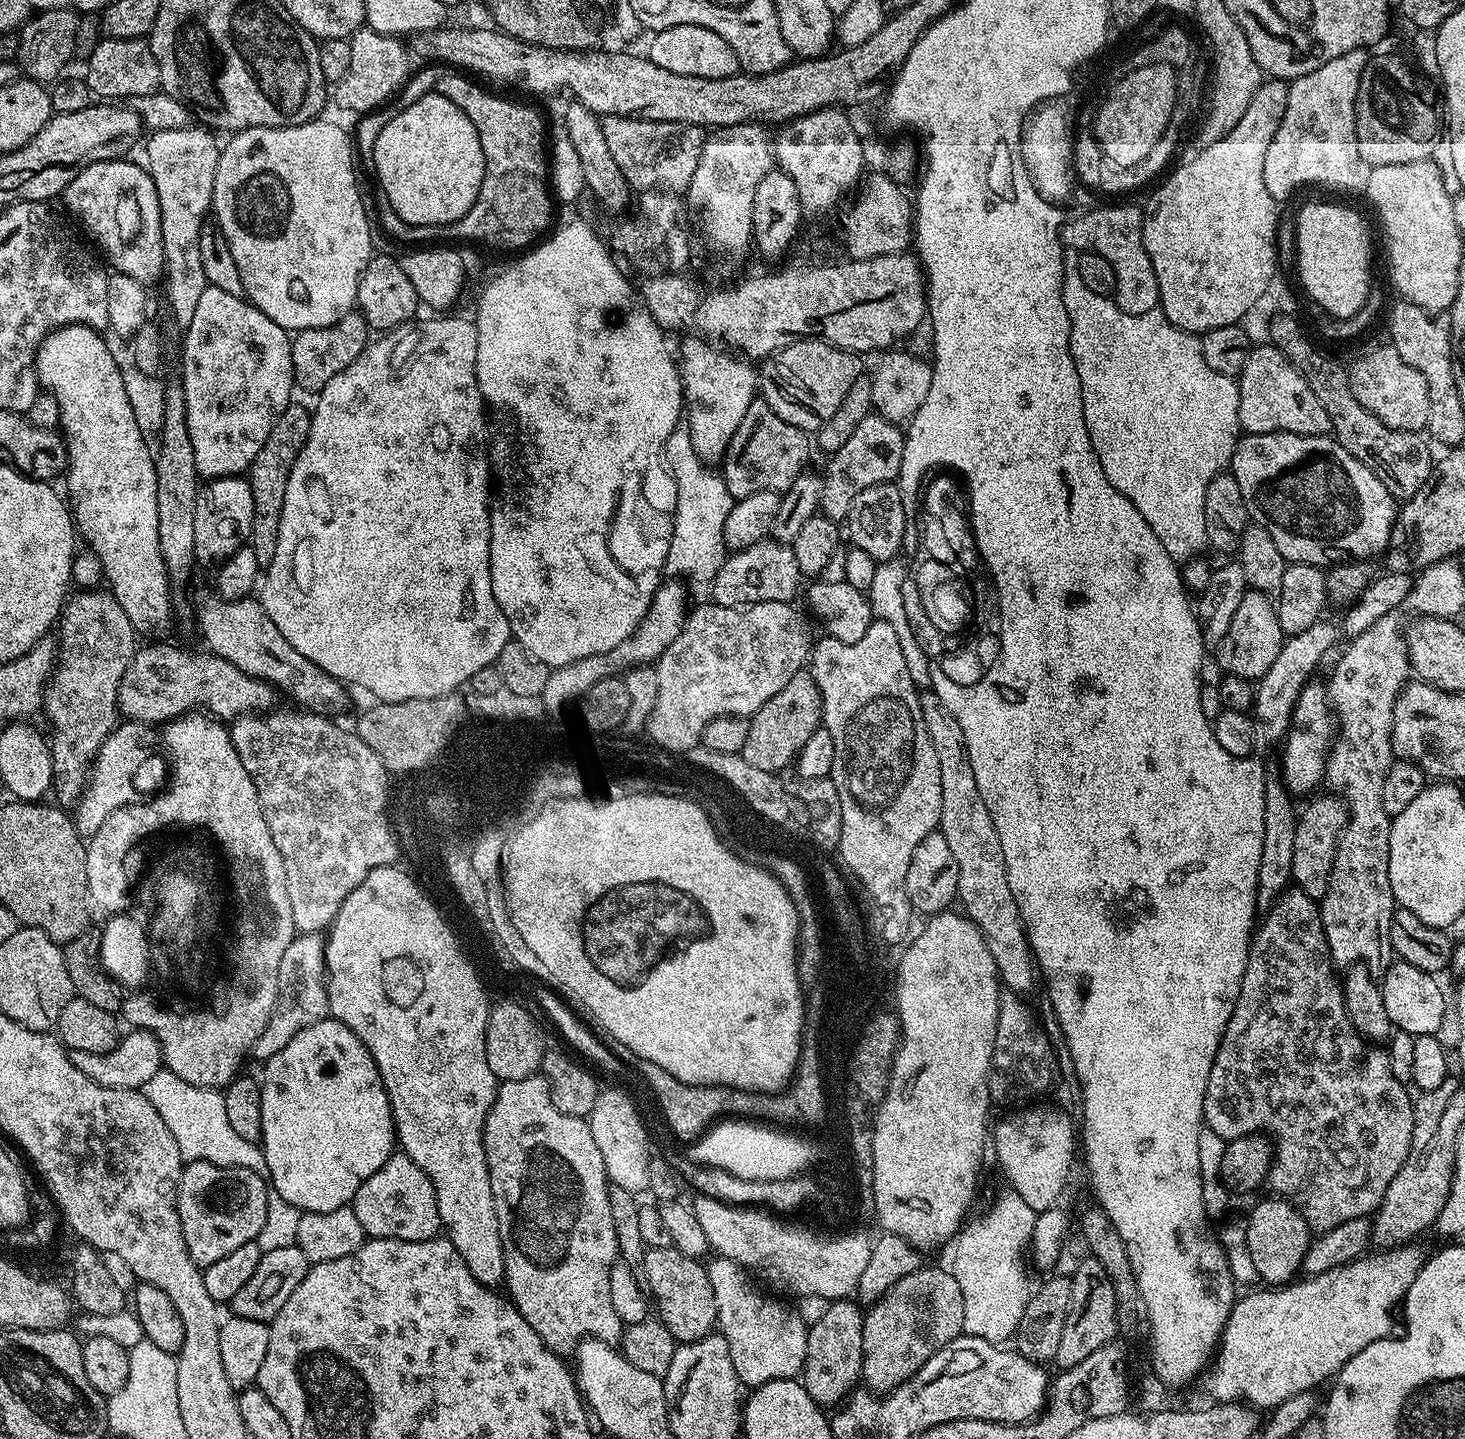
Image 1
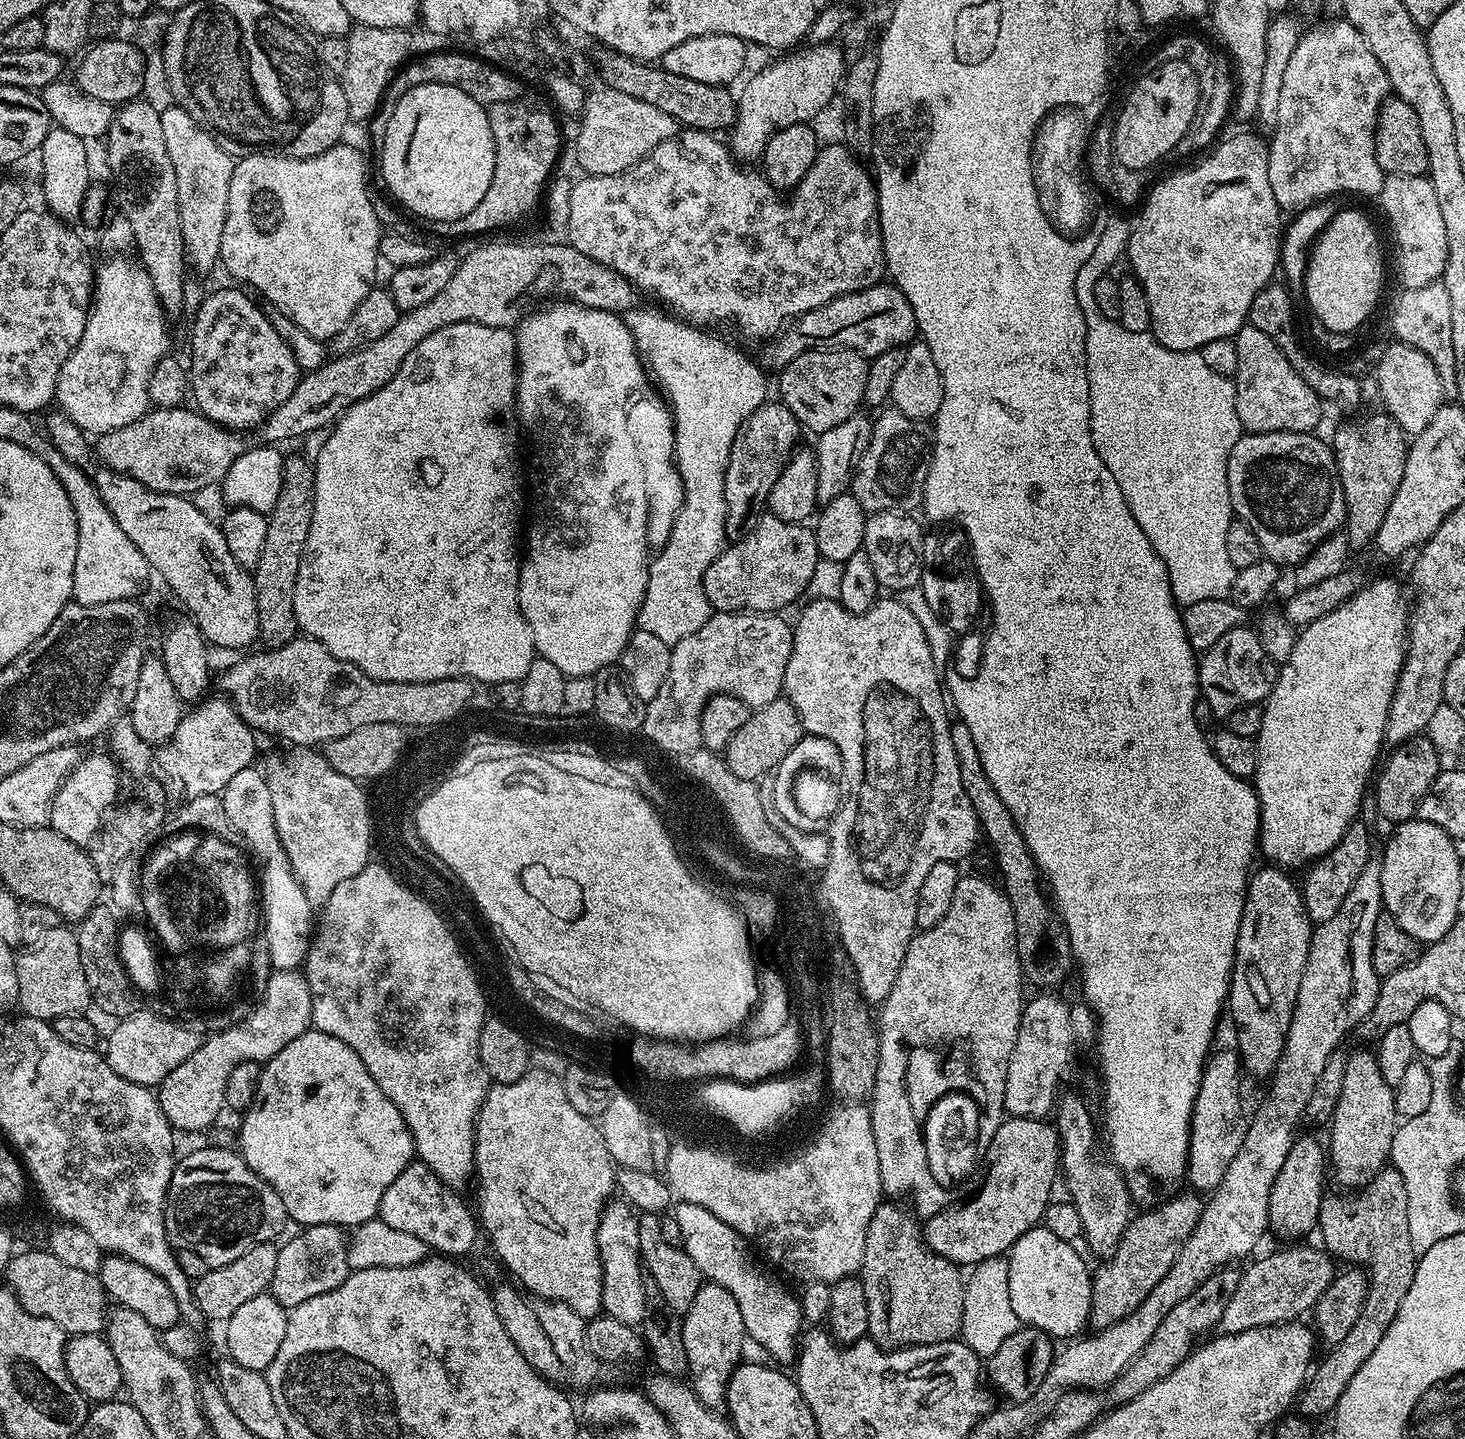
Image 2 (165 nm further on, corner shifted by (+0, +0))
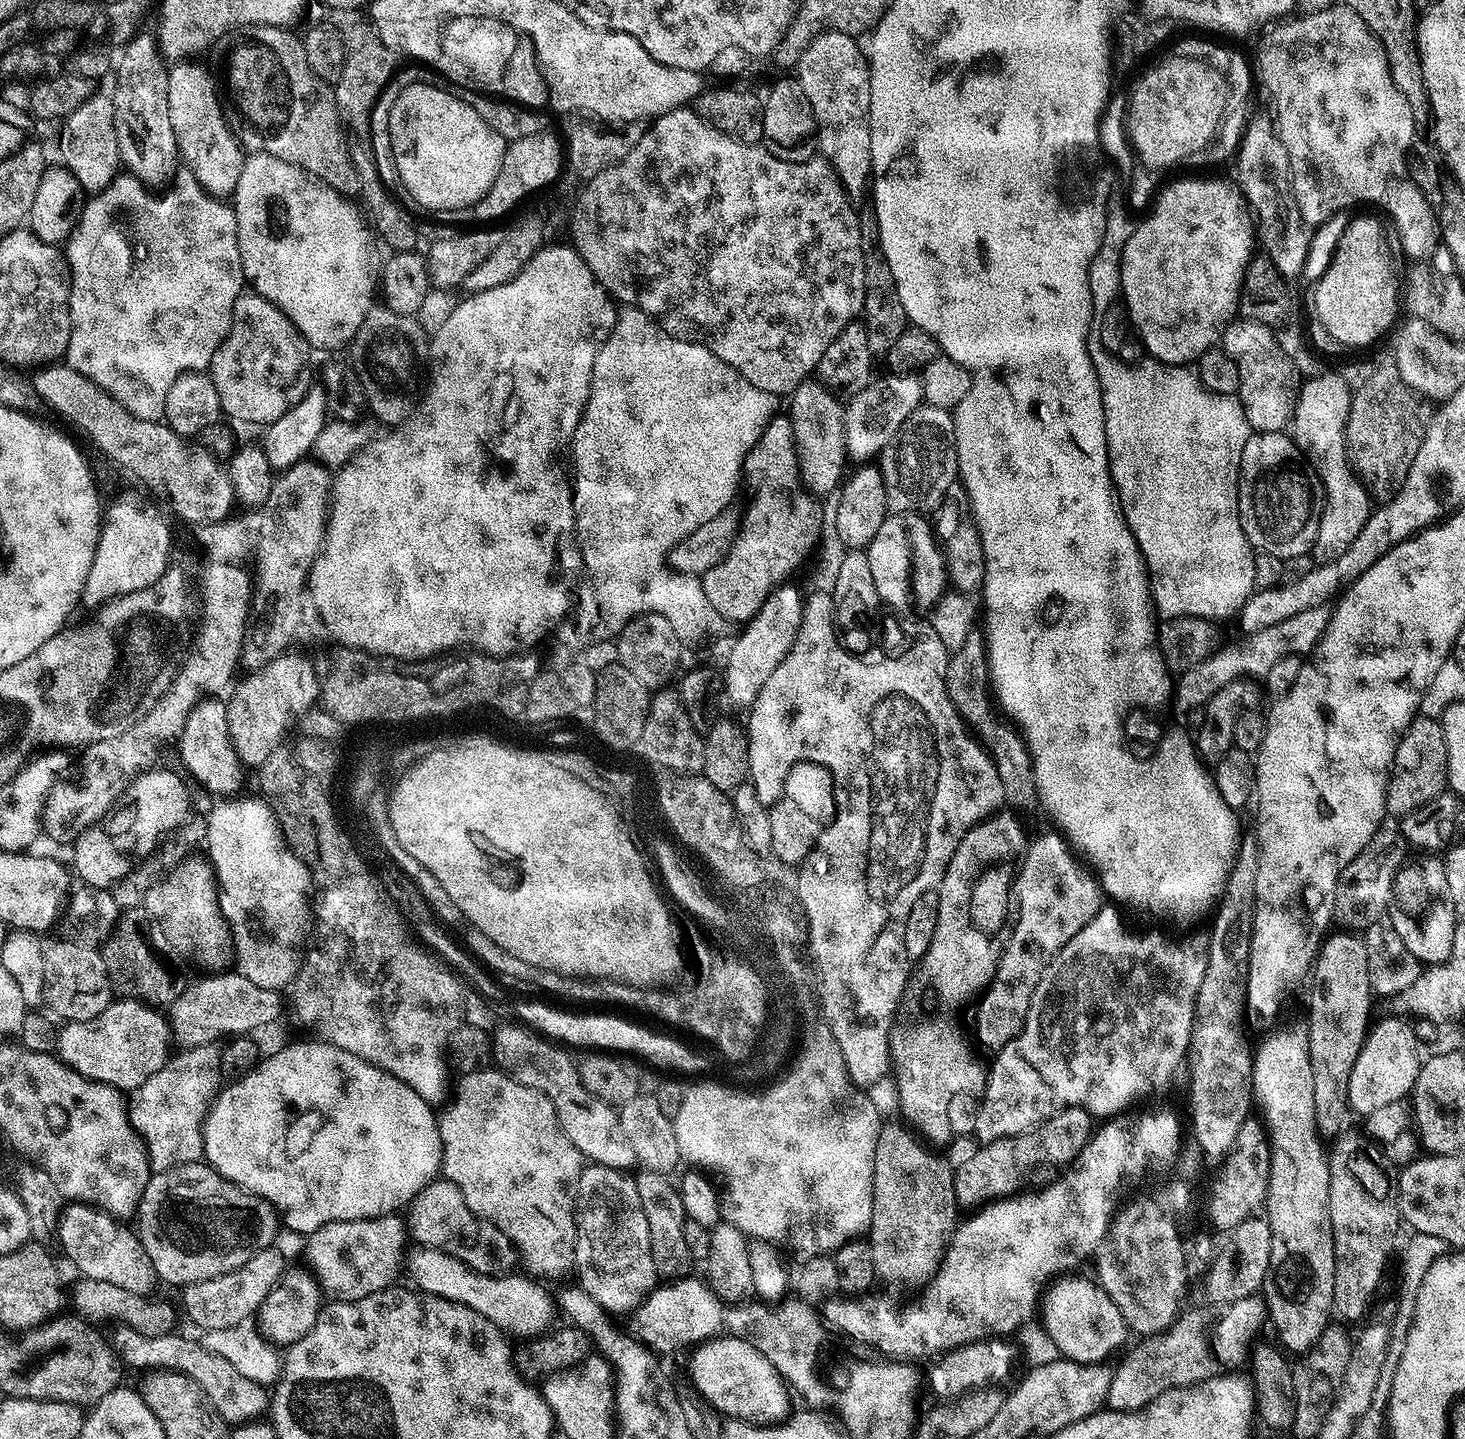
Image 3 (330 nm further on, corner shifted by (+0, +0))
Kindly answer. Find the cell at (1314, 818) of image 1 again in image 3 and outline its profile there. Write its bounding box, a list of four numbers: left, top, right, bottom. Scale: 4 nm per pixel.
[1332,827,1406,930]

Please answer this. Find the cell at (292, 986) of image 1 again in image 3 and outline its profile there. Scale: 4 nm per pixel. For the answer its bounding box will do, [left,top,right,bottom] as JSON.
[130,1043,222,1172]

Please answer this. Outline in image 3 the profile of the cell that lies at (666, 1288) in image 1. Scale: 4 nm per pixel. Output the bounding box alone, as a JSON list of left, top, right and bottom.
[634,1170,694,1282]

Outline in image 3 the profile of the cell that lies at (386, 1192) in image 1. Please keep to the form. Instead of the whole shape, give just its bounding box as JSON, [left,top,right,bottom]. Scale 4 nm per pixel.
[406,1178,518,1275]

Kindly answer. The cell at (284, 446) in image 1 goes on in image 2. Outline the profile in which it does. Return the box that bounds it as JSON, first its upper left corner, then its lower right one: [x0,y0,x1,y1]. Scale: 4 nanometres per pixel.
[252,454,315,649]

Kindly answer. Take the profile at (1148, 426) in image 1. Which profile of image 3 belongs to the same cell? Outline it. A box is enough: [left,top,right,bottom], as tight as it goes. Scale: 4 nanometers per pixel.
[1088,334,1256,621]

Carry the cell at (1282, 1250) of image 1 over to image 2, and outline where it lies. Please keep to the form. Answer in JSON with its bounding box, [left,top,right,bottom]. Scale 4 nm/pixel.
[1268,1135,1326,1236]

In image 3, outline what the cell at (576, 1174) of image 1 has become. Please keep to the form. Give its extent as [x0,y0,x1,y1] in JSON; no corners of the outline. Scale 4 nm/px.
[439,1070,586,1277]

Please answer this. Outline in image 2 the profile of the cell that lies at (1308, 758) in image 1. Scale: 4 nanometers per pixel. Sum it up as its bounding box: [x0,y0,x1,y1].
[1254,580,1410,870]

